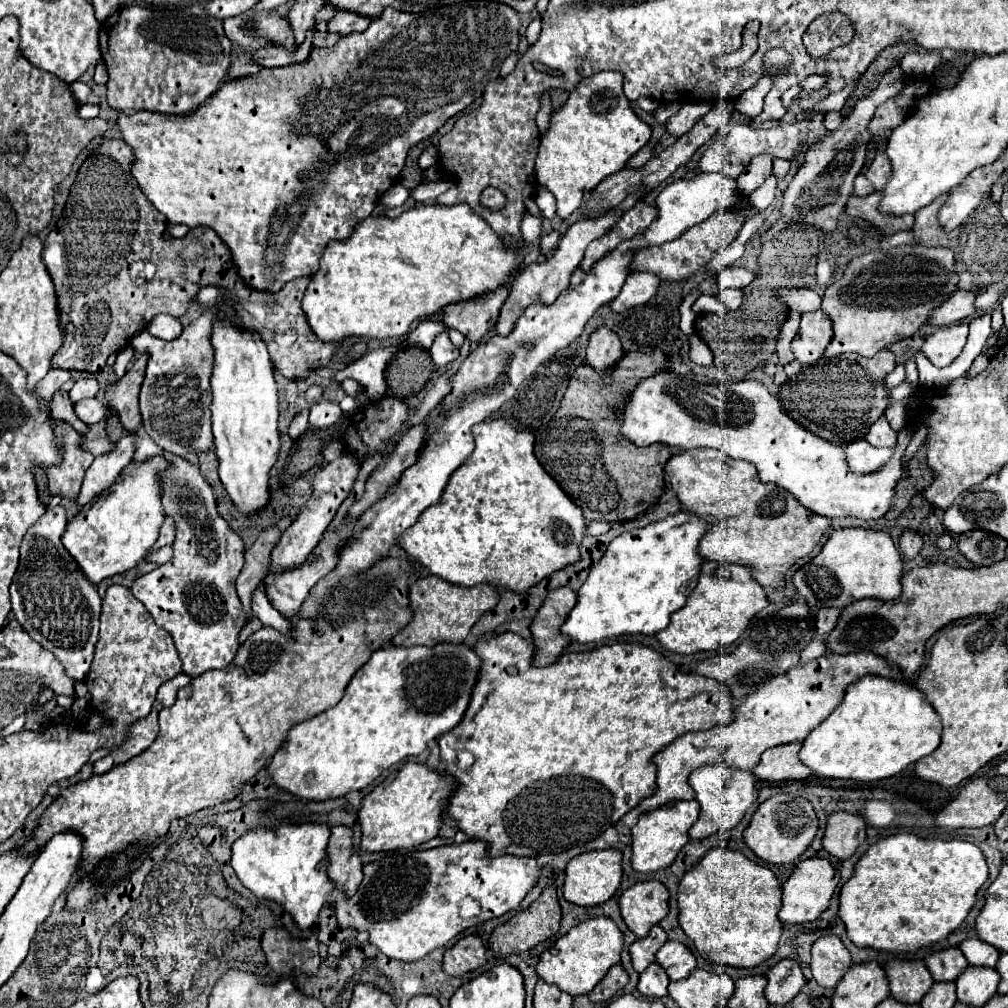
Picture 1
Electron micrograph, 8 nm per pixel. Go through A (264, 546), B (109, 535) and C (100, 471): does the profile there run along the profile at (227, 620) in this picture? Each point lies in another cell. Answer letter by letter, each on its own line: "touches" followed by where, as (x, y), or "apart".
A: touches (236, 588)
B: touches (159, 478)
C: touches (132, 447)

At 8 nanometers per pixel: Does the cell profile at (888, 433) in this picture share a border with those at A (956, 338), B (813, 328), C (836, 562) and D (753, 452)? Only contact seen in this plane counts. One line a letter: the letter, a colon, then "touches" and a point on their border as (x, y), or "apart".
A: apart
B: apart
C: apart
D: touches (896, 440)

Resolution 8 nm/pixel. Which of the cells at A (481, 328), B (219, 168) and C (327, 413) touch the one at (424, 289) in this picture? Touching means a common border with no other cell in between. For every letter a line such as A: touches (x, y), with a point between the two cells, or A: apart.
A: touches (474, 298)
B: touches (338, 241)
C: apart

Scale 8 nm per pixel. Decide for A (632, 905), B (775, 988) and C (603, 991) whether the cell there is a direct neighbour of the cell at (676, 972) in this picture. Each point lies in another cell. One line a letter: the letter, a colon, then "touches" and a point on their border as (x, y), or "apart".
A: apart
B: apart
C: apart

